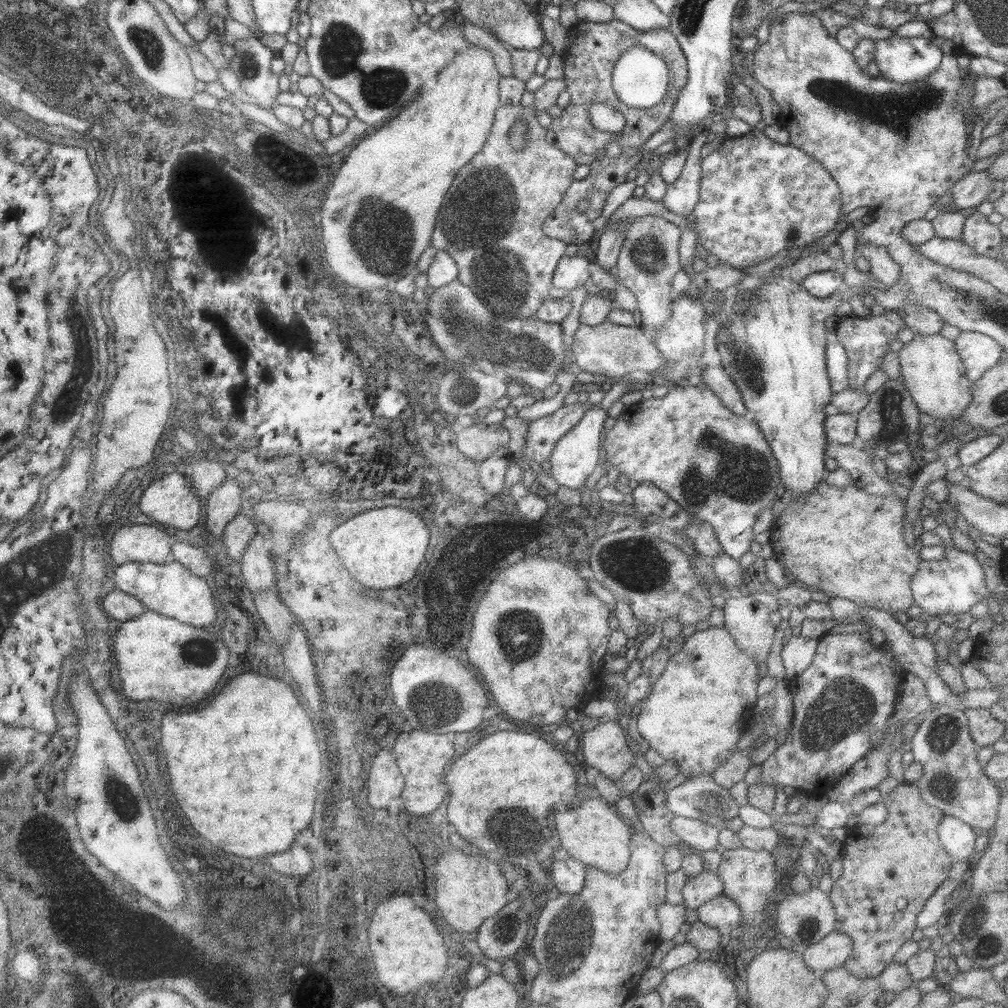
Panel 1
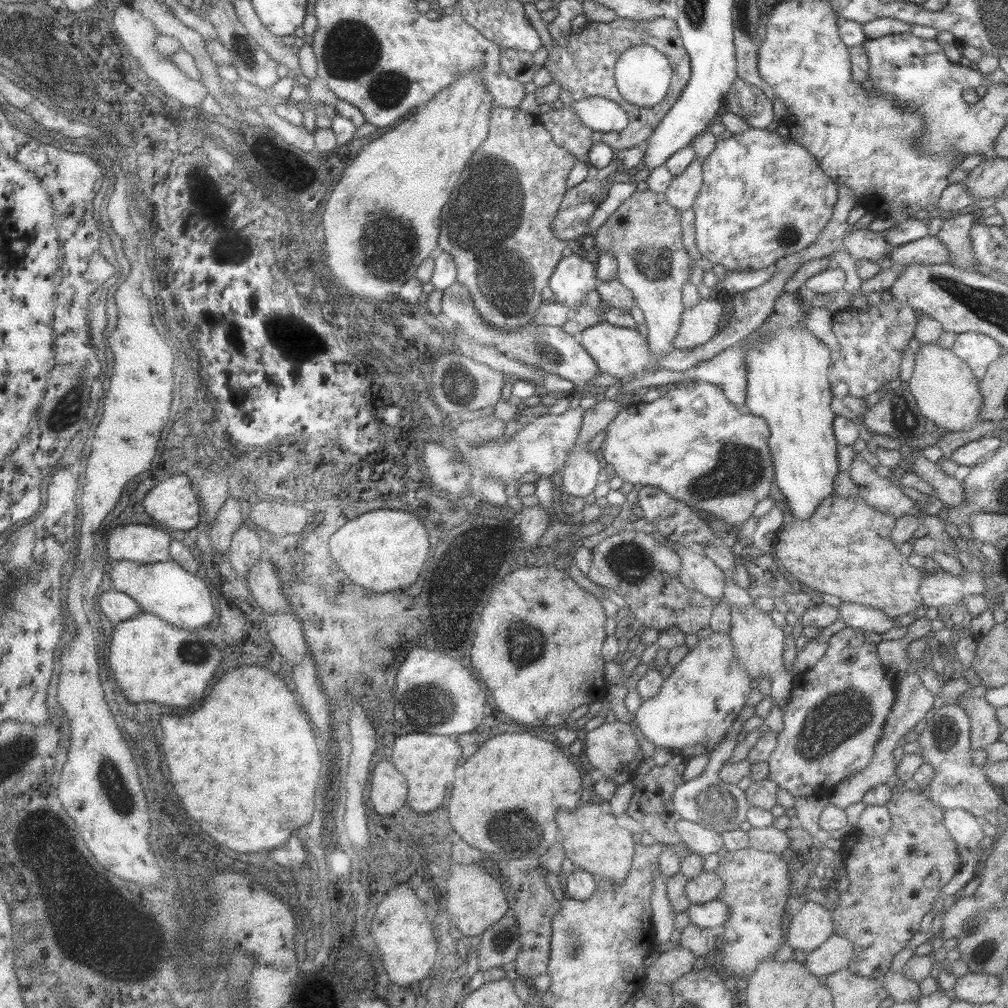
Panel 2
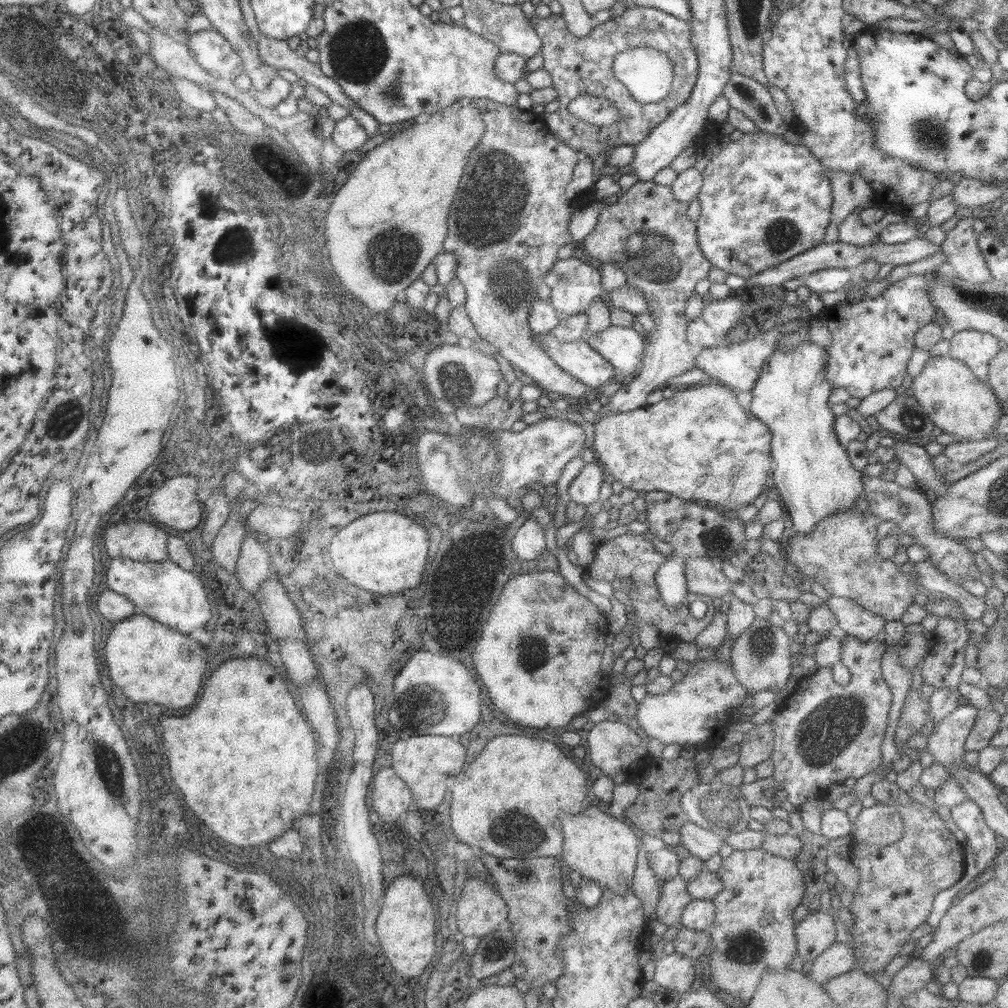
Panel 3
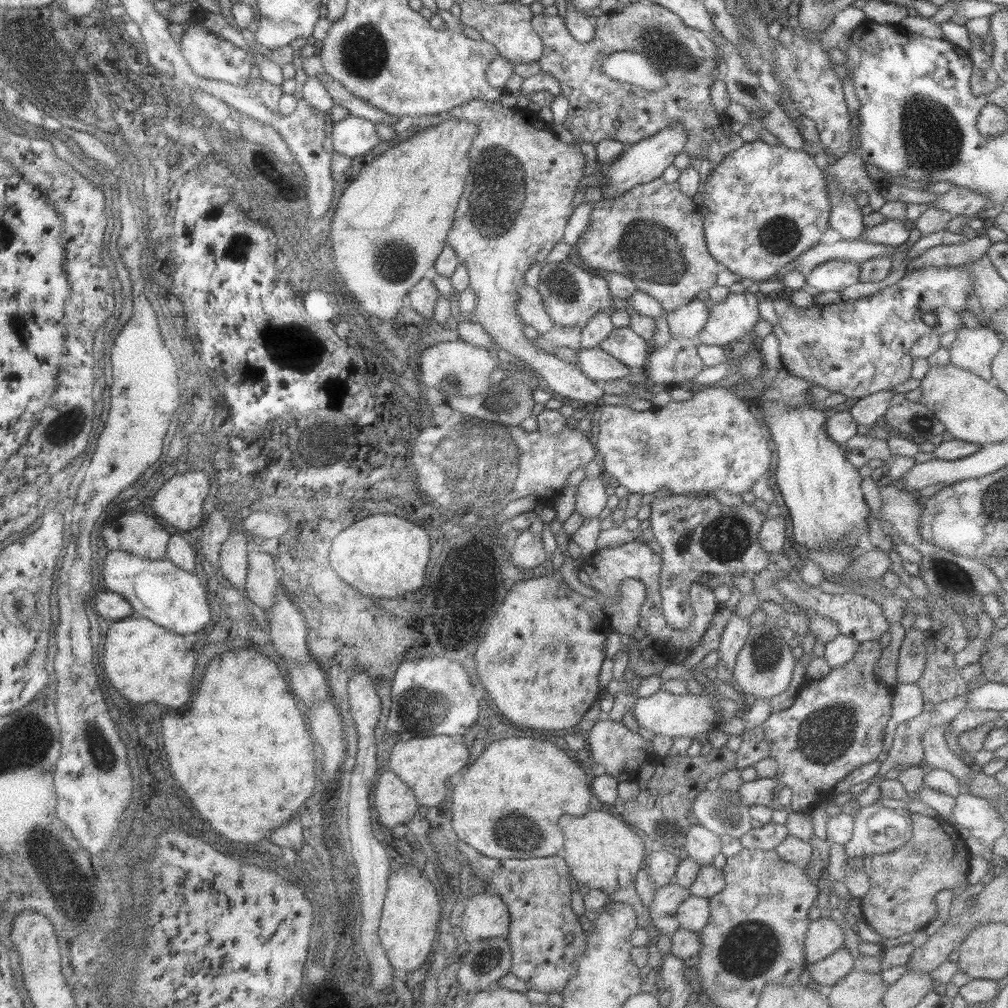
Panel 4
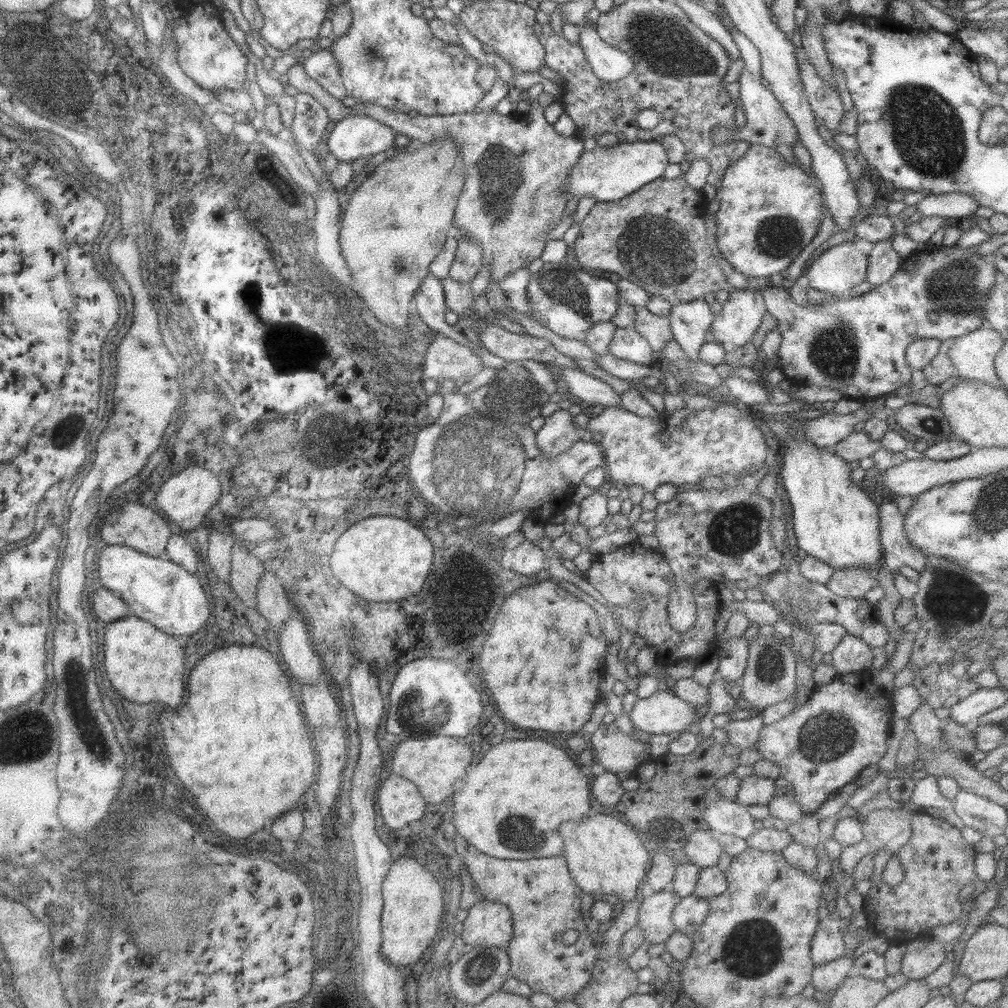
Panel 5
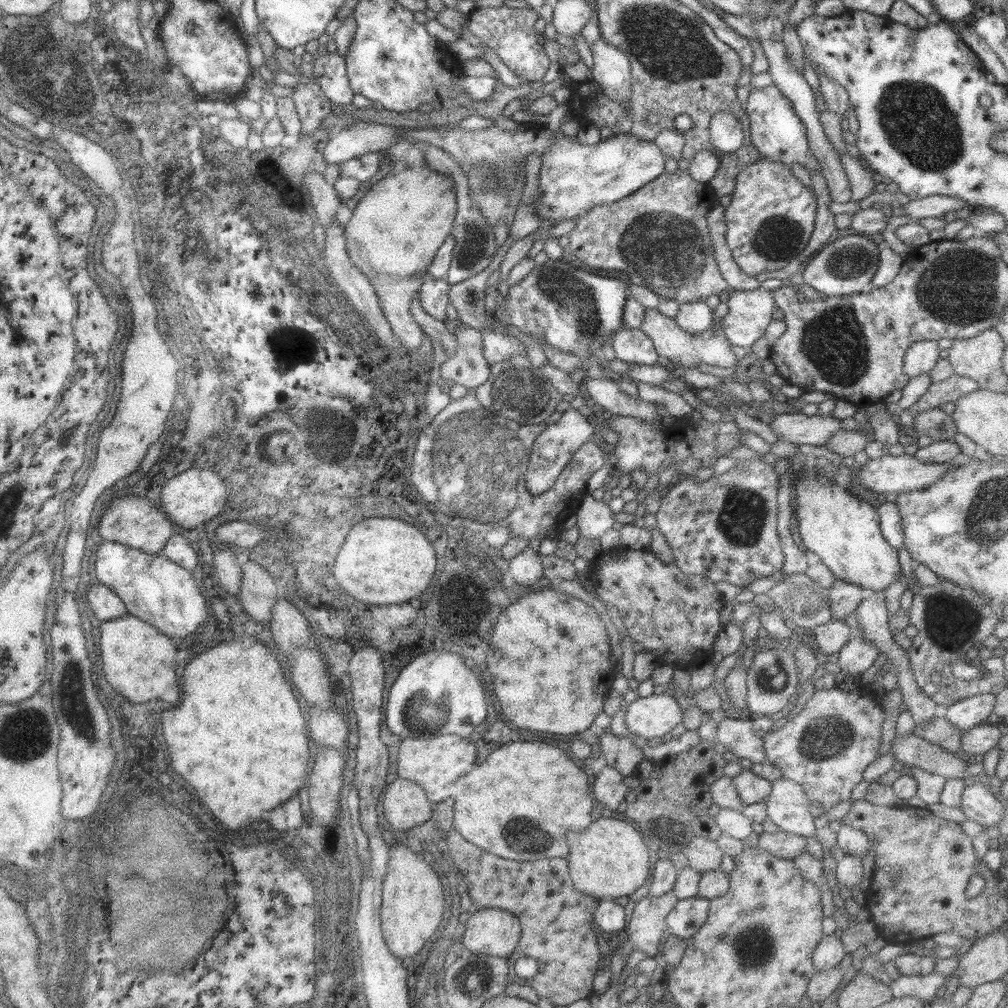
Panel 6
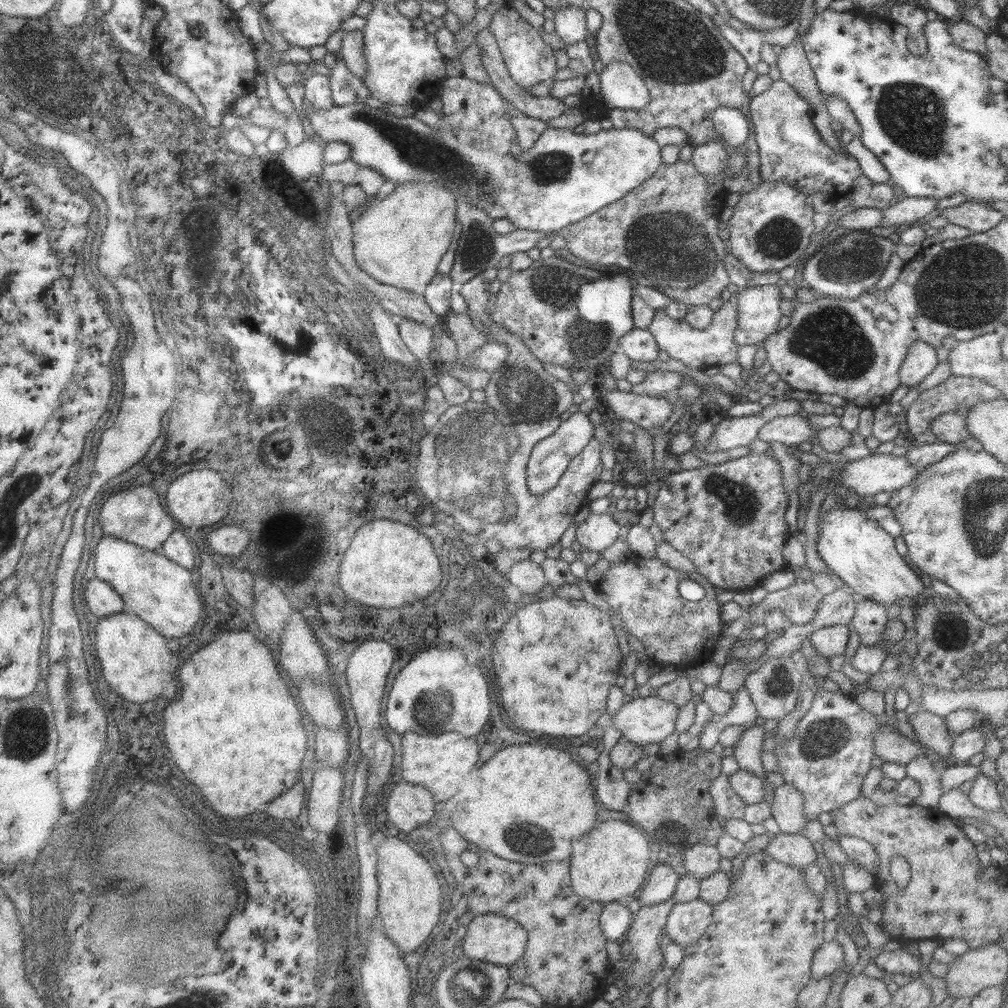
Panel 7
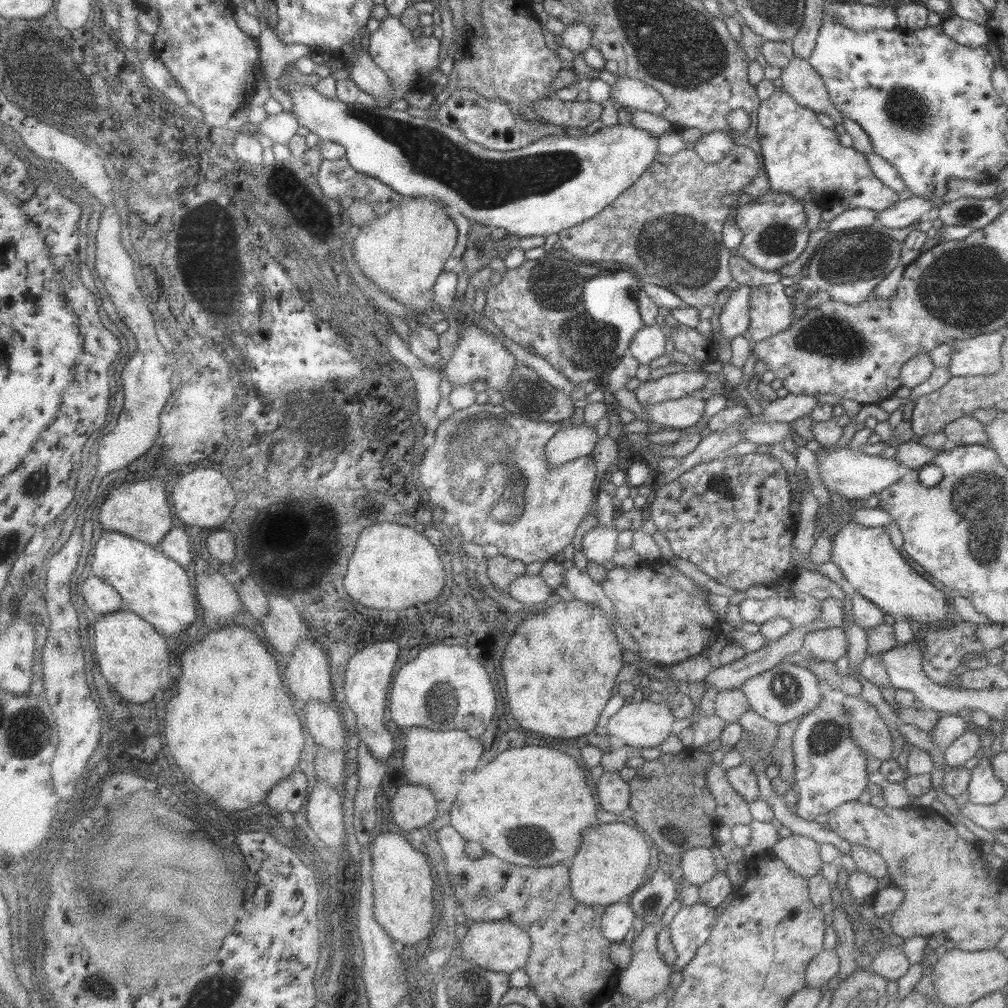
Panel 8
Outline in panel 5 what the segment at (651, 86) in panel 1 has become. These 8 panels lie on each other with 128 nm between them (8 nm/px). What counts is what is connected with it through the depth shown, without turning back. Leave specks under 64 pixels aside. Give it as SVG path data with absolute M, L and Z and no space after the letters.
M593 25L578 28L579 45L594 76L612 85L633 72L634 61L627 52L613 47L610 43L602 42Z

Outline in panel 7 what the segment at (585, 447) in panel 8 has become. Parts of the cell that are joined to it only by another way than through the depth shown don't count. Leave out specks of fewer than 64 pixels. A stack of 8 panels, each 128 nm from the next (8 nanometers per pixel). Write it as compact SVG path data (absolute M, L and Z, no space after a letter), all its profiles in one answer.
M577 411L562 422L556 432L535 444L527 462L526 484L528 490L532 494L540 496L540 493L554 487L558 479L564 474L570 461L575 456L578 456L581 450L594 437L594 428L595 426L590 422L588 416Z

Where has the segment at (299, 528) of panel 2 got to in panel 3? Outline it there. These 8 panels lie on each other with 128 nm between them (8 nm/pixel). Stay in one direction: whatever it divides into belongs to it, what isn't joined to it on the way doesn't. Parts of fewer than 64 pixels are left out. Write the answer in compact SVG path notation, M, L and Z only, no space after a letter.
M258 506L250 512L246 524L254 533L268 534L272 538L286 538L298 531L300 522L302 518L298 512L286 512L284 508L274 506Z

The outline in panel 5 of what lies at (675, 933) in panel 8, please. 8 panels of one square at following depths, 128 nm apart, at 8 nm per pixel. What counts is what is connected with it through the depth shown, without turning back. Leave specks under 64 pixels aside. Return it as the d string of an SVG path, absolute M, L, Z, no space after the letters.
M692 894L681 898L671 914L672 925L677 932L692 936L705 922L709 911L707 899Z

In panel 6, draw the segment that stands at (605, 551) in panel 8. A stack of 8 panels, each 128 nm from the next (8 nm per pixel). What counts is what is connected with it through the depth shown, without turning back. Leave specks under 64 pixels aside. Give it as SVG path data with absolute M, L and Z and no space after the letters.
M591 494L583 497L574 515L578 517L579 536L586 540L598 541L603 534L619 527L607 499L597 501Z

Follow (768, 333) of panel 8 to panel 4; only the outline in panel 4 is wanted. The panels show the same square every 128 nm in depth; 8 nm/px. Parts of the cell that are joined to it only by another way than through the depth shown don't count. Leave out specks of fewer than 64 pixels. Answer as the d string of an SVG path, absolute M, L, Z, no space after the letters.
M744 291L730 293L722 303L712 303L709 317L704 328L699 332L698 343L721 346L727 349L736 349L736 342L746 334L753 335L753 328L761 320L759 315L760 295Z

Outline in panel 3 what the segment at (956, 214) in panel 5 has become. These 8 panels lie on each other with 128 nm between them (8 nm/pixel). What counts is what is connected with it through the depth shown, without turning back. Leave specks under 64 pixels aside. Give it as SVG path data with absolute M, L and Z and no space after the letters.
M960 178L951 195L957 208L974 208L977 212L987 202L999 203L1004 187L982 183L974 178Z

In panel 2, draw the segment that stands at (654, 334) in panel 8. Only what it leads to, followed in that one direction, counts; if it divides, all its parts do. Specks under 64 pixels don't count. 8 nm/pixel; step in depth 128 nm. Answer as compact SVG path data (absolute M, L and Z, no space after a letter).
M839 184L837 201L833 206L831 219L820 231L817 239L808 248L777 260L774 264L776 267L775 273L772 275L772 278L762 284L762 286L741 293L735 293L730 308L731 317L728 320L728 325L726 325L724 329L719 330L714 335L714 338L712 337L708 342L700 346L686 350L674 348L670 354L667 354L664 358L661 358L661 360L655 360L655 358L651 356L642 329L622 328L608 324L605 321L583 330L578 340L588 351L588 354L596 361L596 366L598 366L600 374L608 374L619 380L630 375L638 376L647 371L650 366L656 366L657 369L684 373L686 370L696 366L696 364L700 364L700 361L708 360L716 356L719 352L736 346L741 340L745 339L745 336L758 330L764 324L764 321L773 313L777 299L785 292L784 287L786 281L800 266L815 258L828 257L834 254L838 247L842 246L843 238L849 230L849 224L846 220L848 220L848 214L850 214L850 210L852 210L855 205L855 194L850 192L850 188L844 188L842 184Z

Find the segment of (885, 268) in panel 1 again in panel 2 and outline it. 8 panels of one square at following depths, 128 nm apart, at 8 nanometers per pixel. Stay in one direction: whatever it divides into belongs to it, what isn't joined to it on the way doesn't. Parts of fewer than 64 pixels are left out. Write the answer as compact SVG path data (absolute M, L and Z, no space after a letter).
M868 228L847 231L842 247L856 260L877 262L881 268L884 268L889 252L894 249L888 244L882 232L873 232Z

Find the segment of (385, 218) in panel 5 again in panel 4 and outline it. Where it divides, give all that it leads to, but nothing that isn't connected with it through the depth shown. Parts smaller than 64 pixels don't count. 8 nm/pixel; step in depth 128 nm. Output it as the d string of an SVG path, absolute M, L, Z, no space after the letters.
M448 118L438 126L418 131L370 163L366 162L358 178L350 180L334 212L331 212L334 218L330 242L334 248L332 256L336 270L340 272L346 288L374 318L396 318L398 310L407 305L409 292L434 266L447 244L447 236L454 222L454 210L470 174L469 152L476 133L475 124L456 118Z

